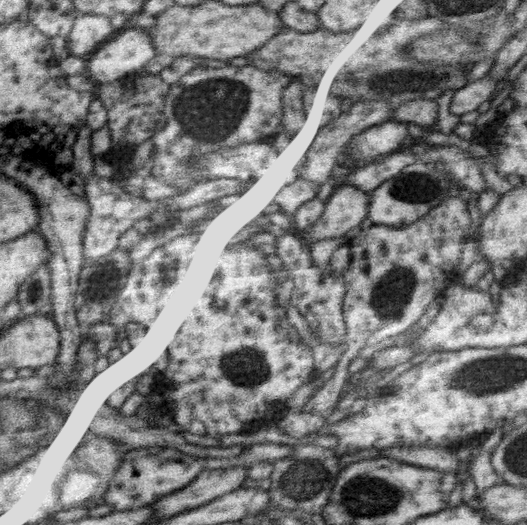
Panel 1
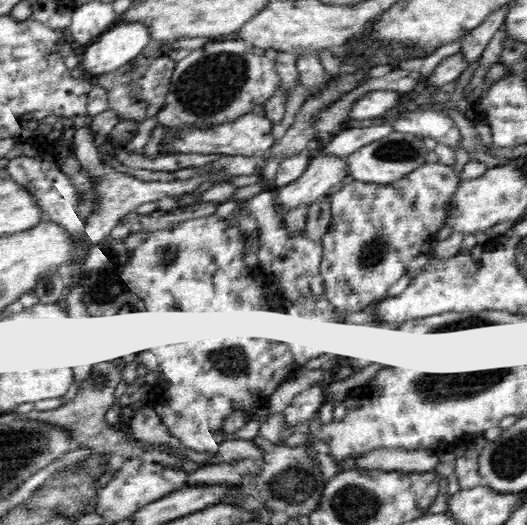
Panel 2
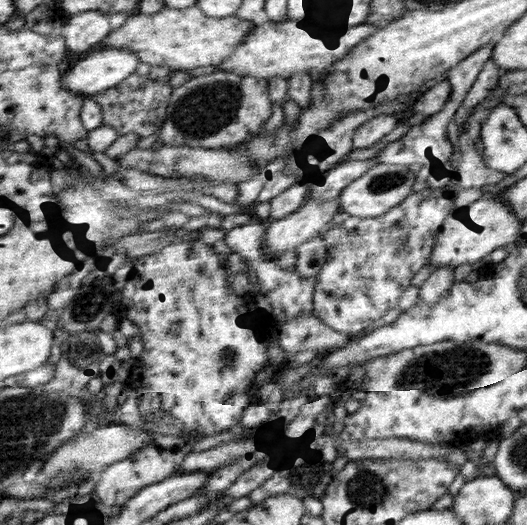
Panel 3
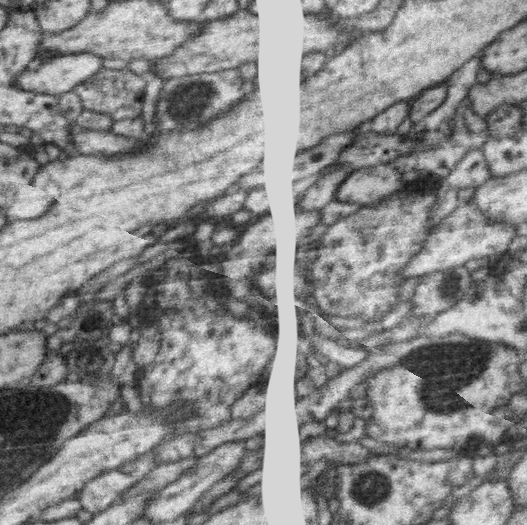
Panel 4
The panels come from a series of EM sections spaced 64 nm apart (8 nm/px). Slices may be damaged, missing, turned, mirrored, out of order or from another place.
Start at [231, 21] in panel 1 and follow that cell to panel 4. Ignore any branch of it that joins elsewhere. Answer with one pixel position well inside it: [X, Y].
[133, 29]

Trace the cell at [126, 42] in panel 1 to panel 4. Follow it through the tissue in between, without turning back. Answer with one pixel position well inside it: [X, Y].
[67, 73]

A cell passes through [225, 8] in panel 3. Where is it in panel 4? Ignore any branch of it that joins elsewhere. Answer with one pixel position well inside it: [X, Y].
[187, 4]

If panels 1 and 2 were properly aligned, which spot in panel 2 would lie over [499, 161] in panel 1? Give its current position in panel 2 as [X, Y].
[484, 132]

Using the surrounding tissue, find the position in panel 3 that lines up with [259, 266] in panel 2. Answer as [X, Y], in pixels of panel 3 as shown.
[255, 291]

